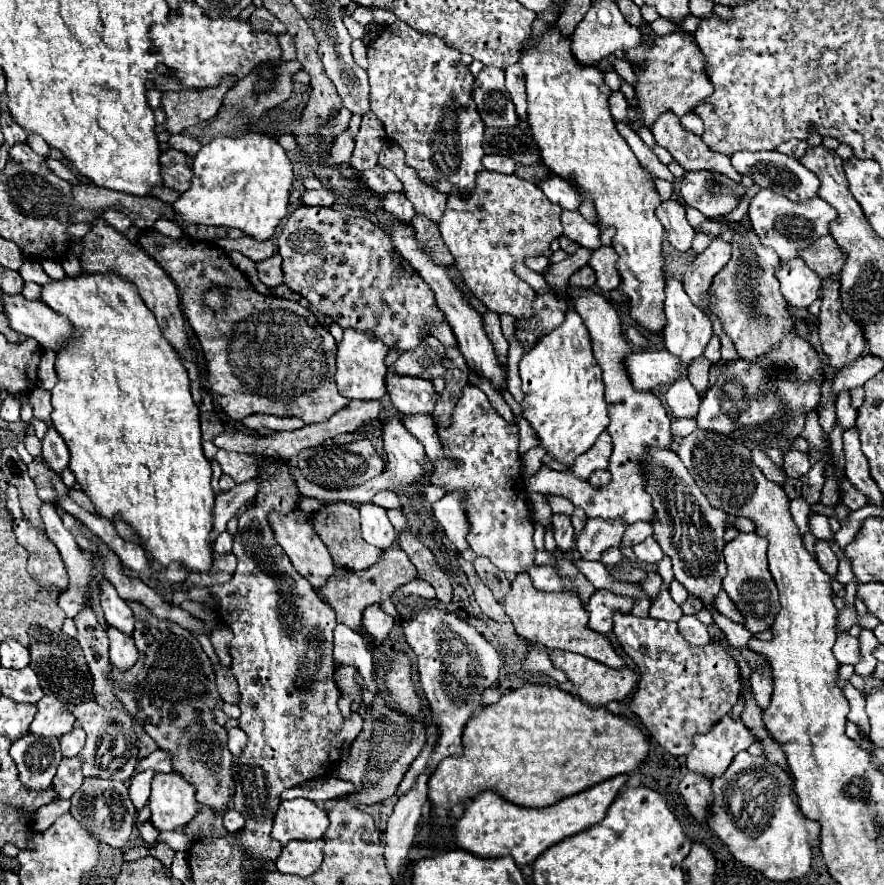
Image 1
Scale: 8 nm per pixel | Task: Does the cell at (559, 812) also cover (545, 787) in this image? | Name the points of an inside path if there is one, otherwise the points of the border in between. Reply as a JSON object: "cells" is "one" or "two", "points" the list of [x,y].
{"cells":"two","points":[[508,801],[518,805],[518,807],[549,807],[560,801],[560,799],[564,799],[564,797],[575,795],[591,787]]}

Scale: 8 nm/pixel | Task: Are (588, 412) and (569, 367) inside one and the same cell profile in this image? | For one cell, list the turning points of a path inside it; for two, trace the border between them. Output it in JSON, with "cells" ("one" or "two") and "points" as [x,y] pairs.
{"cells":"one","points":[[569,390]]}

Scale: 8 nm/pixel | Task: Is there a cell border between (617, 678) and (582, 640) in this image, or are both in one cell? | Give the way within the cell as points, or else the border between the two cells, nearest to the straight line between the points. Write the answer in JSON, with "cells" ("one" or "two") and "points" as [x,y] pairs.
{"cells":"two","points":[[548,651],[564,650],[579,653],[611,668],[622,668],[624,666]]}

